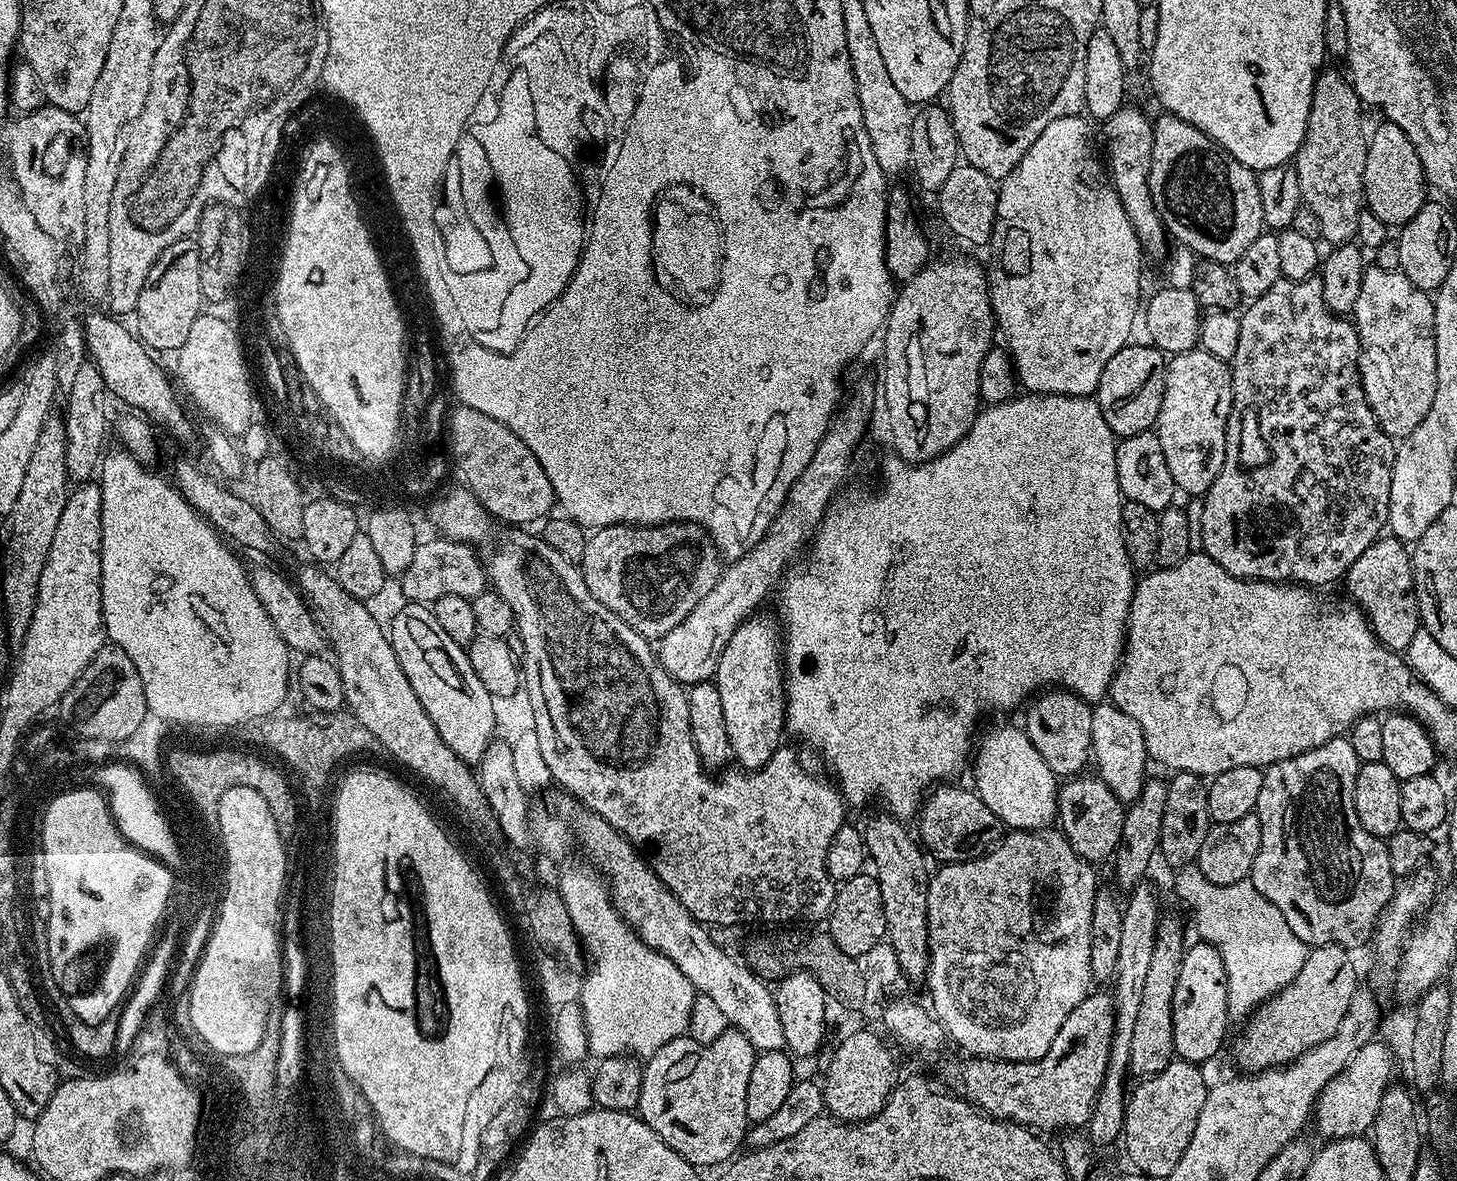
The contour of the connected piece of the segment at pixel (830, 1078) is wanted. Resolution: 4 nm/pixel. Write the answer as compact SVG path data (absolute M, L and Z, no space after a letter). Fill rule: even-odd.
M852 1032L833 1050L828 1073L822 1079L825 1109L845 1122L869 1120L884 1109L901 1079L902 1072L896 1069L896 1060L882 1037L872 1032Z

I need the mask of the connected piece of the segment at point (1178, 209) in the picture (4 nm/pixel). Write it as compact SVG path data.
M1160 114L1152 125L1152 149L1150 150L1150 174L1148 185L1154 198L1154 206L1162 218L1167 235L1173 241L1195 252L1197 257L1219 264L1235 265L1246 246L1265 231L1262 218L1262 194L1258 194L1257 173L1242 166L1221 144L1216 144L1202 130L1182 122L1182 118Z

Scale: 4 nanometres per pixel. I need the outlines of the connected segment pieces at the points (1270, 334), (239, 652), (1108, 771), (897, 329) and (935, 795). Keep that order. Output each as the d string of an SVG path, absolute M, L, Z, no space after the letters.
M1281 278L1278 282L1274 282L1274 286L1270 286L1270 290L1266 290L1266 294L1255 297L1249 304L1252 305L1248 309L1245 307L1239 313L1238 350L1234 350L1234 358L1230 362L1232 370L1232 409L1226 426L1226 458L1222 462L1222 470L1218 474L1218 478L1214 478L1210 490L1204 493L1202 497L1204 505L1202 510L1202 538L1204 539L1202 550L1207 556L1214 558L1214 562L1218 562L1218 566L1222 566L1222 570L1226 570L1232 576L1237 576L1243 580L1274 580L1277 582L1291 582L1301 586L1332 584L1335 580L1343 581L1348 575L1350 566L1354 566L1354 562L1358 562L1358 558L1362 558L1362 554L1366 554L1368 547L1374 541L1381 539L1382 533L1385 531L1388 523L1388 507L1390 506L1390 478L1392 477L1394 458L1396 457L1396 444L1393 437L1388 436L1380 429L1380 424L1374 418L1374 414L1366 402L1366 394L1360 381L1360 339L1356 333L1355 323L1351 319L1338 316L1328 309L1322 298L1322 282L1318 278L1310 280L1286 280Z
M125 450L109 451L103 457L102 467L98 472L98 483L101 490L102 518L102 614L104 615L104 631L111 643L117 644L126 654L130 654L130 662L138 666L138 674L142 678L142 686L146 700L151 701L152 708L160 716L172 719L200 721L205 726L215 724L232 724L239 720L247 720L251 716L259 716L268 712L277 704L284 692L284 669L290 663L290 649L282 642L282 634L274 630L274 622L270 622L270 614L254 594L254 586L249 569L227 548L225 537L221 536L180 492L179 488L168 484L160 476L155 476L151 467L140 463Z
M1101 702L1093 707L1091 716L1091 738L1093 748L1094 766L1096 764L1097 775L1102 779L1110 790L1118 799L1125 804L1132 803L1138 798L1138 794L1144 786L1148 773L1146 773L1146 766L1150 764L1150 757L1148 754L1148 747L1145 742L1145 735L1142 734L1142 728L1131 718L1125 711L1118 710L1115 704L1111 702Z
M948 256L945 260L929 259L928 265L914 278L903 281L904 288L895 293L892 301L892 308L888 311L888 319L882 329L884 336L884 388L882 384L882 408L888 411L888 428L892 431L892 444L895 455L901 456L909 464L925 464L927 460L938 458L959 442L970 430L970 426L976 421L977 412L981 411L982 401L979 396L979 371L982 370L983 359L994 347L992 332L997 331L996 317L992 314L992 303L988 297L988 277L985 269L980 268L972 260L967 260L964 256Z
M944 782L933 787L918 813L919 843L926 849L927 855L933 861L940 860L936 862L941 865L961 864L985 856L1000 843L1006 832L994 810L990 810L990 806L986 806L986 802L982 802L982 798L971 787L955 788L954 785L952 782Z

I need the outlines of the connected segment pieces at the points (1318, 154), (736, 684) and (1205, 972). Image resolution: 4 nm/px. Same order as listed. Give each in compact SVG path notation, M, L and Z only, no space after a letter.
M1328 66L1317 75L1306 138L1302 138L1302 146L1294 161L1303 207L1318 218L1319 239L1324 242L1329 240L1332 246L1356 240L1358 214L1365 207L1364 171L1368 136L1366 128L1364 132L1364 120L1360 117L1362 101L1352 89L1351 79L1341 72L1335 72Z
M753 614L748 619L742 621L738 626L738 630L734 630L734 634L730 638L730 642L726 642L726 650L722 650L720 661L716 667L716 675L714 683L718 686L718 694L722 694L722 714L726 718L726 735L730 737L730 746L732 747L732 760L735 761L741 769L744 770L759 770L765 764L771 764L772 755L775 754L780 747L782 747L783 736L786 736L786 717L784 715L784 665L782 663L782 632L778 627L775 619L767 620L766 617L760 616L761 614Z
M1196 942L1196 945L1189 947L1185 951L1182 962L1180 963L1180 973L1178 974L1178 986L1174 986L1174 1002L1172 1003L1172 1021L1174 1022L1174 1052L1179 1059L1188 1060L1191 1064L1207 1065L1207 1060L1212 1060L1220 1052L1220 1047L1224 1044L1224 1035L1228 1032L1230 1021L1228 1018L1228 979L1226 978L1226 962L1222 962L1222 954L1214 950L1212 944Z

